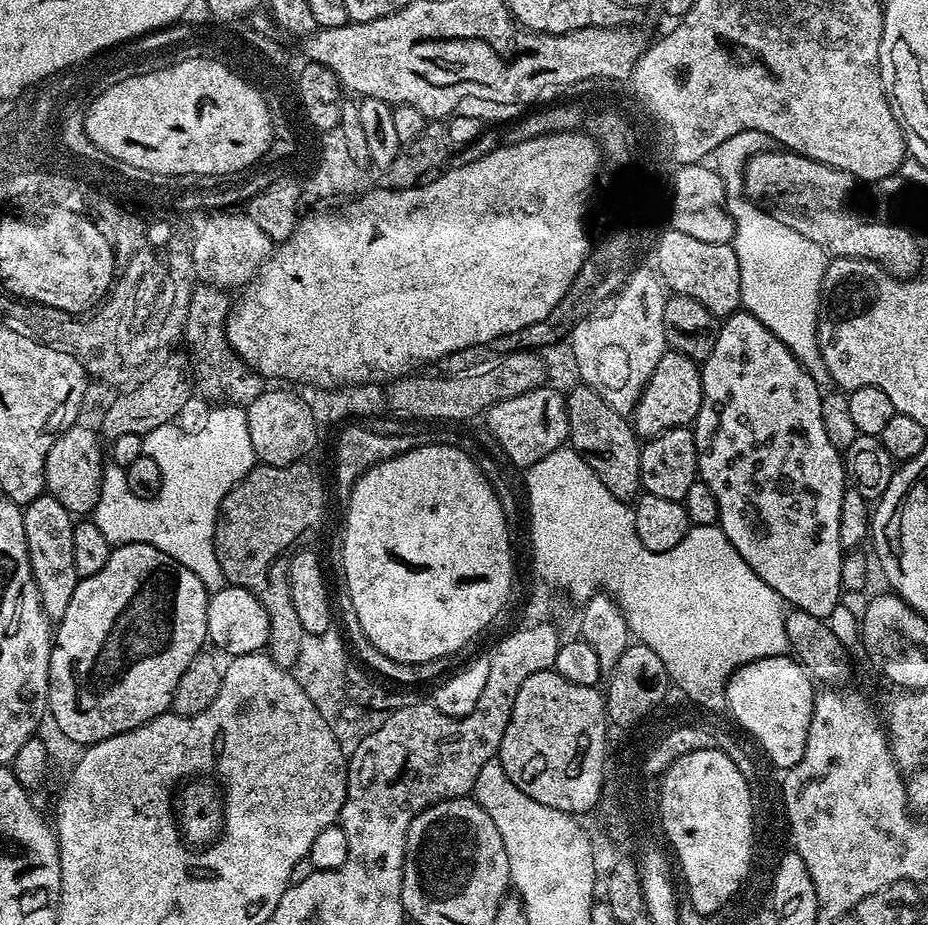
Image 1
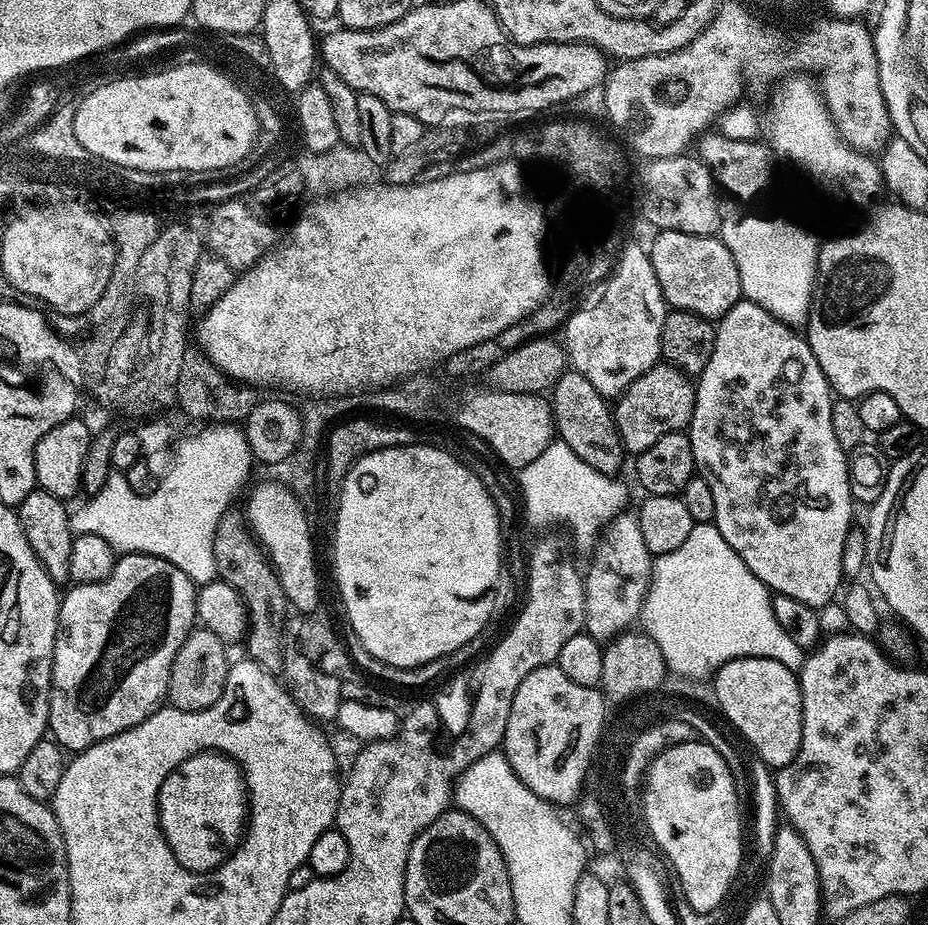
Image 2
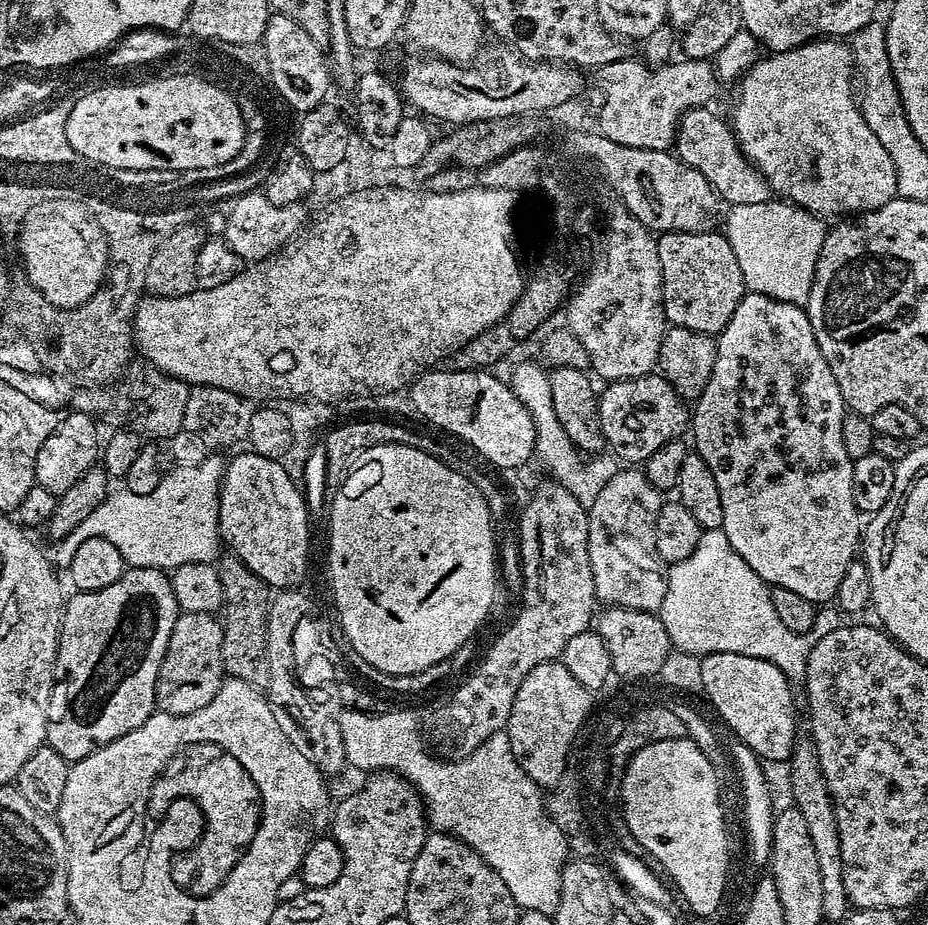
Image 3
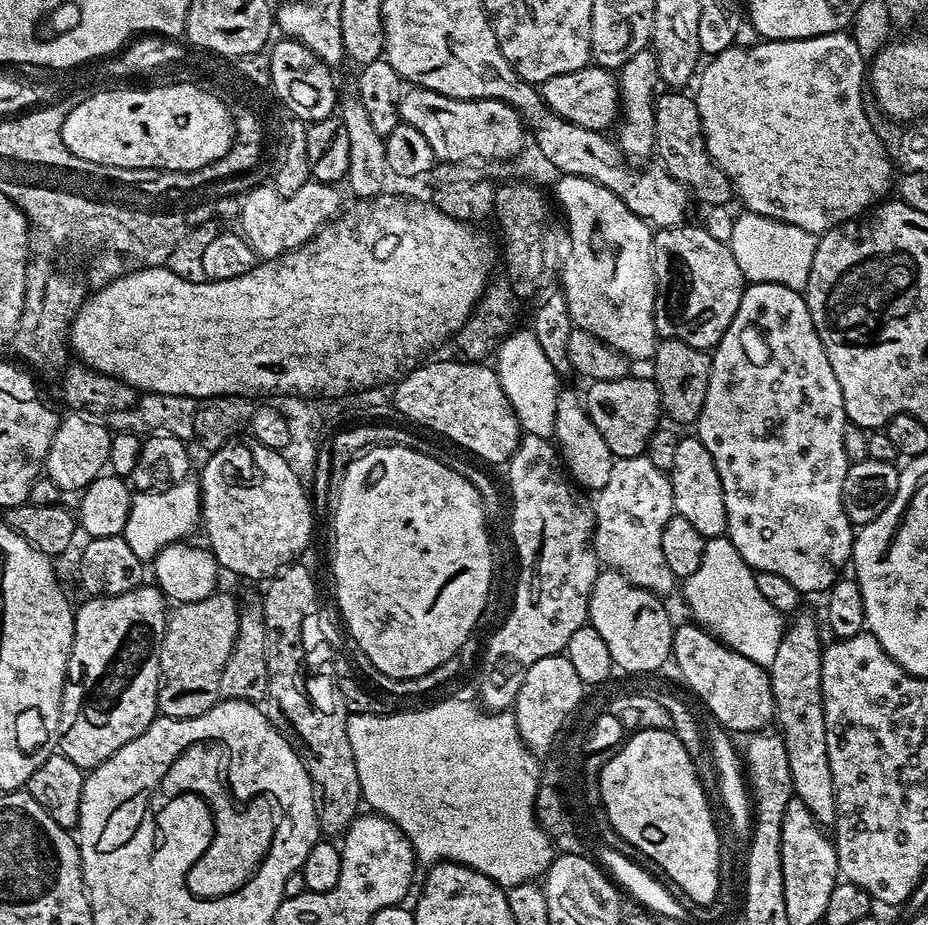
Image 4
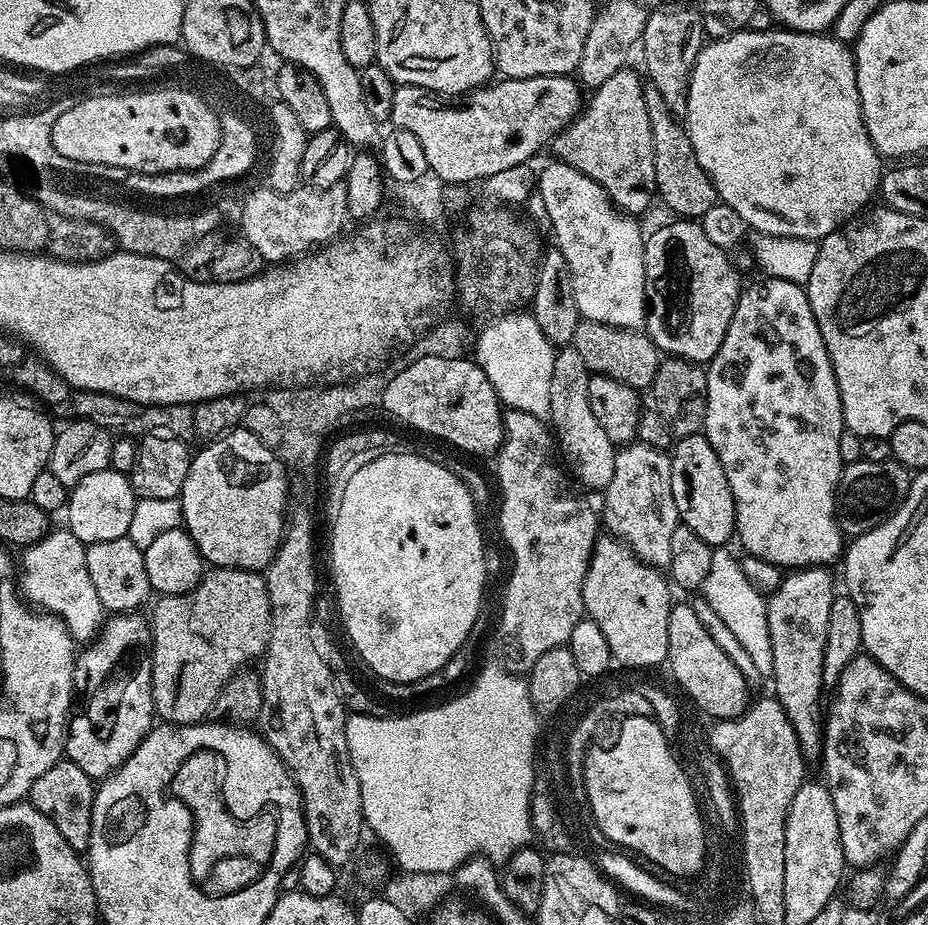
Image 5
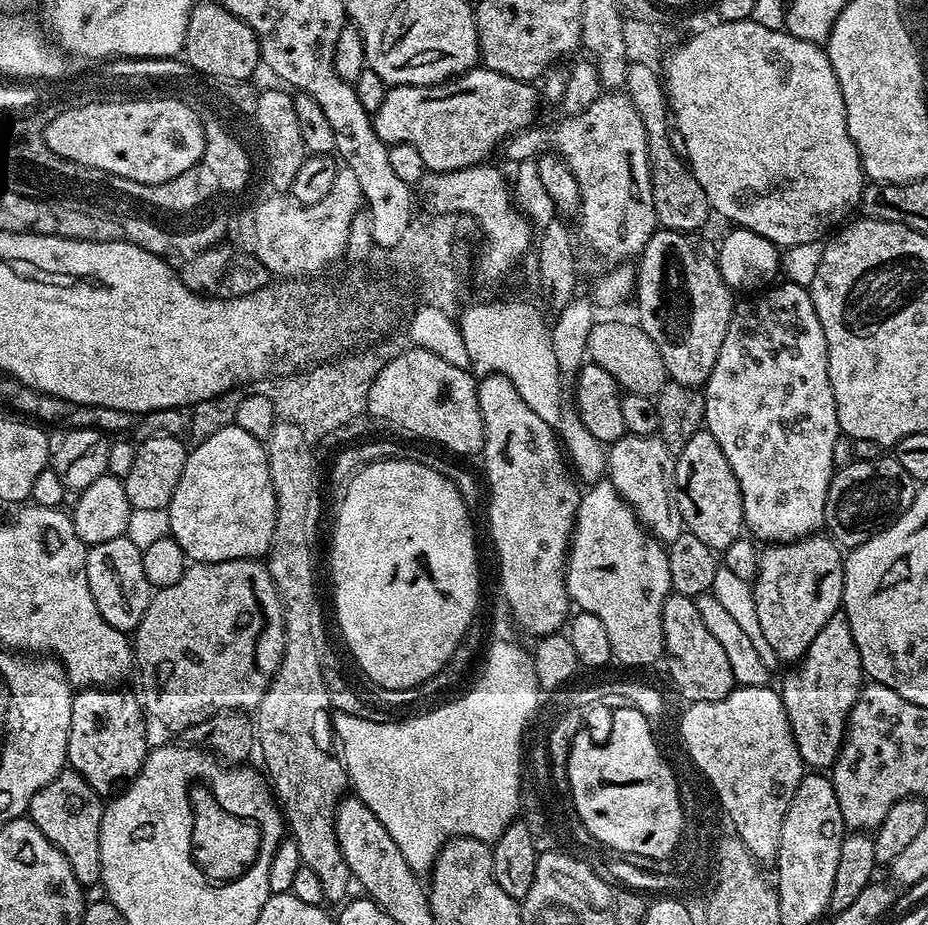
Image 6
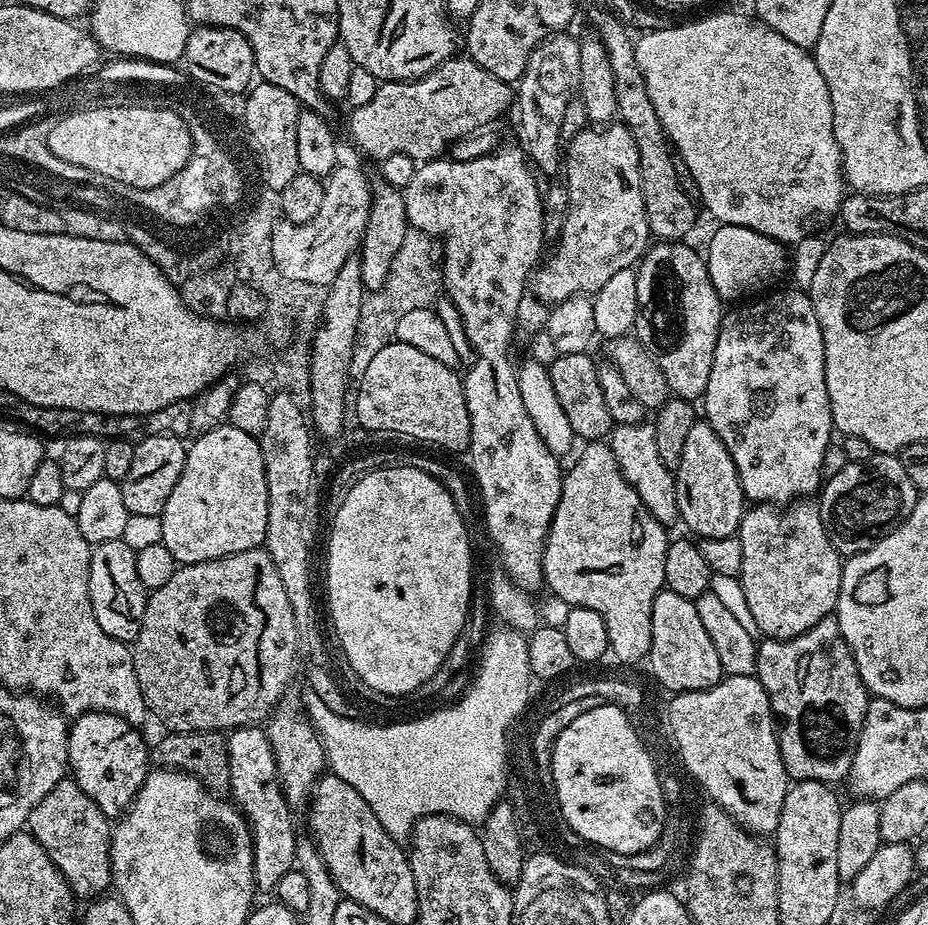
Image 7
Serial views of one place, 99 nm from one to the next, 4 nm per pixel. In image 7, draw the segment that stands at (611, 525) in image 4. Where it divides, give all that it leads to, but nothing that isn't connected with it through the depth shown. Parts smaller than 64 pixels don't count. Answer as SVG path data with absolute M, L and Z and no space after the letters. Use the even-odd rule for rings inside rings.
M645 422L634 426L615 425L610 433L612 453L620 467L620 473L634 486L638 498L642 498L648 513L658 521L659 524L671 526L680 520L678 510L678 494L676 493L676 478L673 469L667 468L658 458L658 446L654 446L656 437L655 427Z

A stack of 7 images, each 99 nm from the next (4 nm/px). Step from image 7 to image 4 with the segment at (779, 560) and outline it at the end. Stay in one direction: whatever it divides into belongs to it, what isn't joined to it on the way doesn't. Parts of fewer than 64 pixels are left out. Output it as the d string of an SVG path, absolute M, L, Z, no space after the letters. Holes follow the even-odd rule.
M812 616L791 617L784 637L780 643L778 654L770 666L772 677L772 693L776 702L775 719L780 720L779 735L784 738L786 746L786 762L790 762L790 778L795 799L806 802L806 810L814 814L814 818L822 826L836 823L836 791L834 778L830 774L830 754L826 754L826 718L822 706L822 643L820 644L820 628Z

